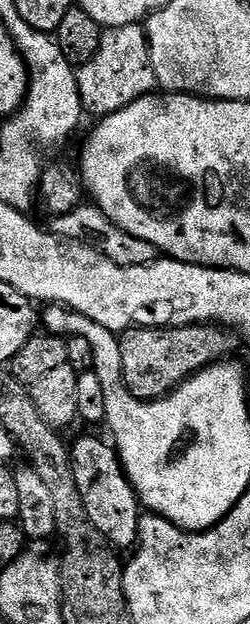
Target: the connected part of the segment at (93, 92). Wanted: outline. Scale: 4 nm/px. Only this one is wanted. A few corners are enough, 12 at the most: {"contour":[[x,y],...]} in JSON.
{"contour":[[142,25],[108,28],[76,69],[84,113],[109,116],[157,86]]}

